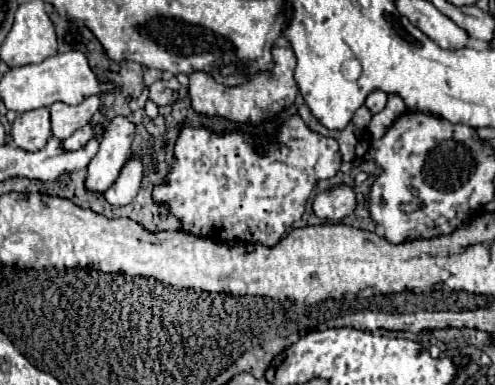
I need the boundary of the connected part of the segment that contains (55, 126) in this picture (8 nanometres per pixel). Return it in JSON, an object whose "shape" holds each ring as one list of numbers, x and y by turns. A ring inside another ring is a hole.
{"shape":[[87,98,85,102,77,104,77,106,69,106,65,102,55,102,51,104,51,130,53,136,57,136,59,140,69,138,75,130,79,130,81,126,85,126,85,122,89,122,93,118,93,114,99,110,99,98]]}

